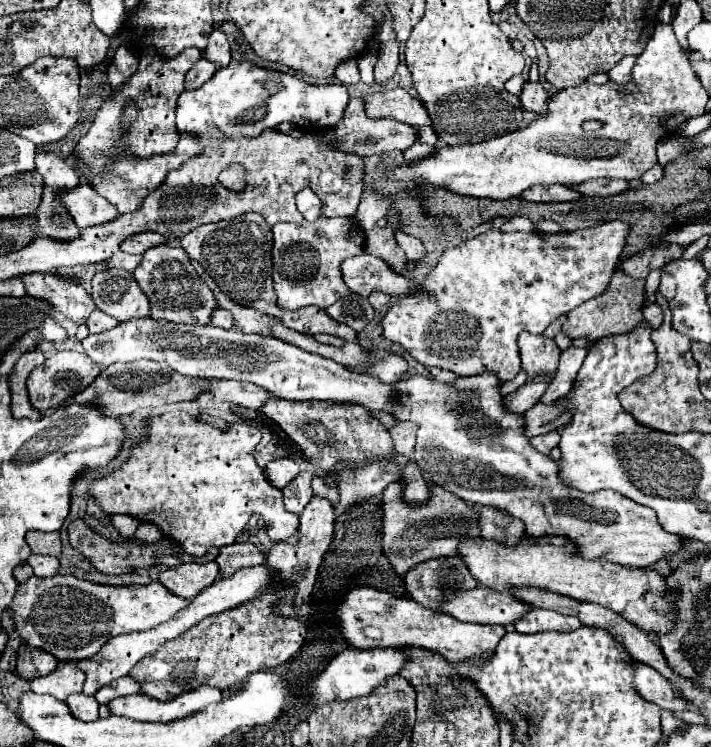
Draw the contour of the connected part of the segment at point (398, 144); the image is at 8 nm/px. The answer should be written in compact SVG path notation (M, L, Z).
M351 98L343 120L337 126L325 130L323 134L327 136L329 142L333 142L335 134L337 134L339 148L345 152L357 152L359 156L371 156L371 154L389 152L389 150L405 150L405 148L413 146L417 140L417 128L415 126L405 126L401 122L395 122L393 118L385 118L385 120L383 118L381 120L367 118L365 103L361 98Z

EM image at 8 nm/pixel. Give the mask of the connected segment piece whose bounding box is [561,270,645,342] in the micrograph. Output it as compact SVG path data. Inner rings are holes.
M615 270L607 290L601 296L591 298L589 302L573 308L567 314L567 322L561 328L561 332L569 338L587 338L589 342L595 342L609 334L625 334L637 322L643 320L643 312L641 312L643 306L645 306L645 280L629 278L623 270Z

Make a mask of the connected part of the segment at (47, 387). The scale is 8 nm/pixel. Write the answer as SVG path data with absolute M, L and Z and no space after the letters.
M71 350L57 352L55 356L47 358L41 366L37 366L29 374L29 378L27 378L29 400L31 400L33 408L37 408L39 412L47 410L47 408L55 408L67 396L73 396L73 394L85 390L97 376L99 376L99 366L87 354L79 354L79 352L71 352Z

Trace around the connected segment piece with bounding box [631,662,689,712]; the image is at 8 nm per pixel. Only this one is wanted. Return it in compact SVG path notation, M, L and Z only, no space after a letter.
M631 662L631 666L633 666L633 684L637 694L641 694L641 698L671 712L689 708L689 704L683 698L679 698L673 686L657 670L645 666L643 662Z

